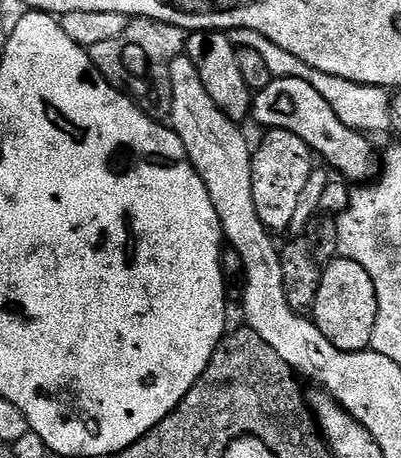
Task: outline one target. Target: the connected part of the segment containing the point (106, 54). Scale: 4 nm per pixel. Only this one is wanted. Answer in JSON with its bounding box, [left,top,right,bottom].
[90,18,188,120]

